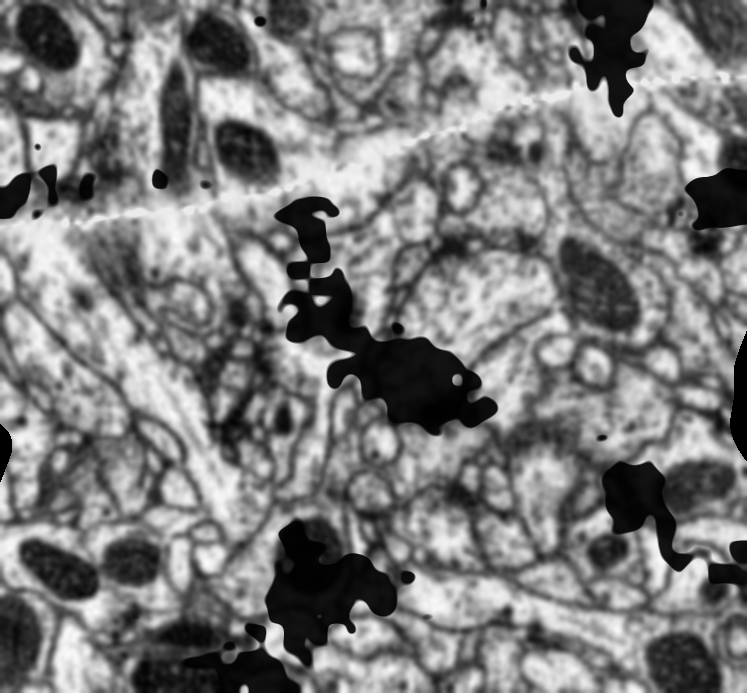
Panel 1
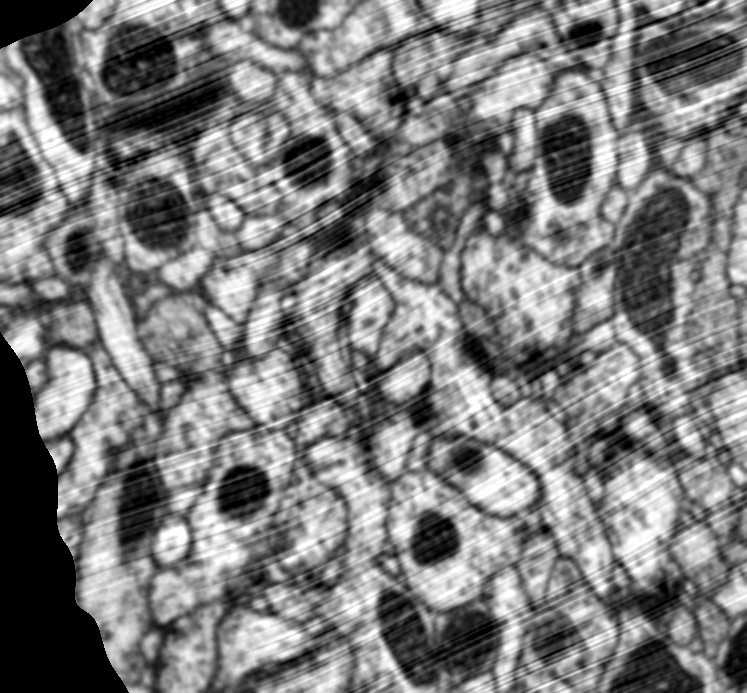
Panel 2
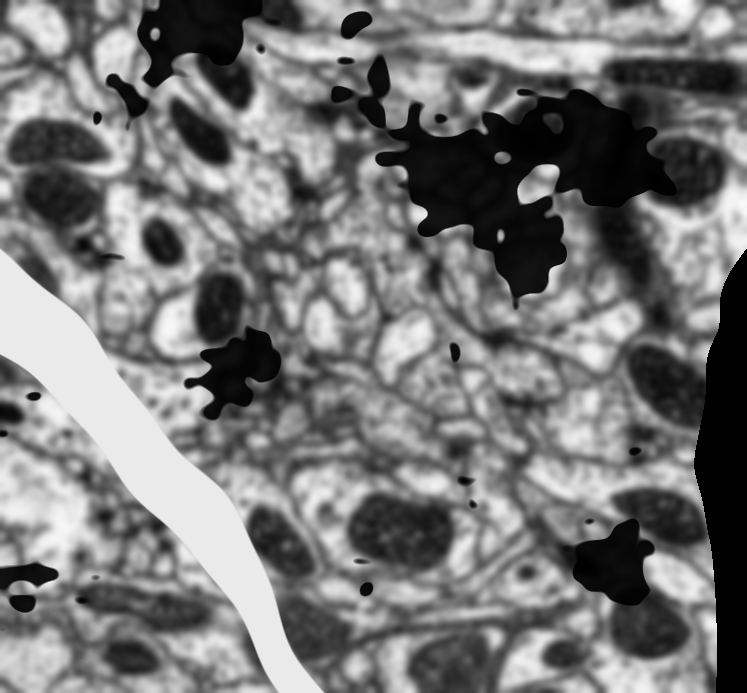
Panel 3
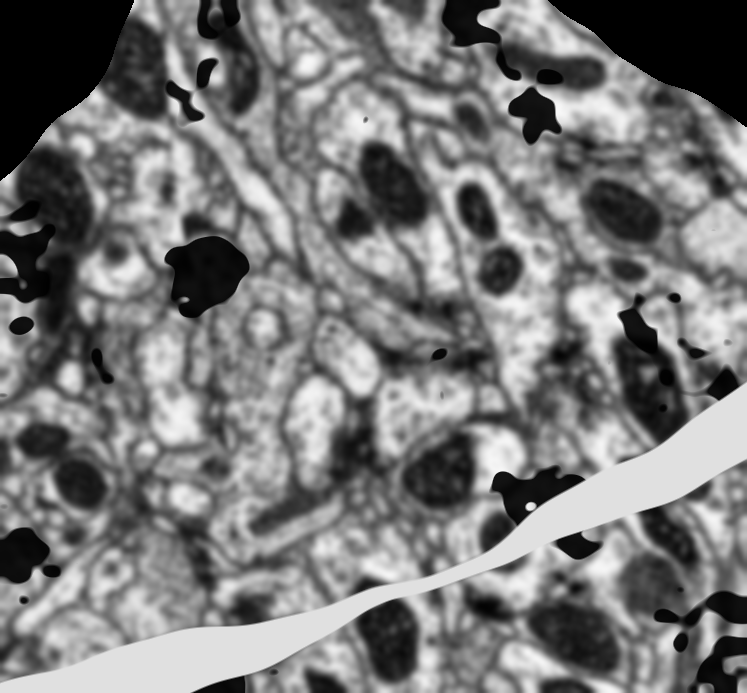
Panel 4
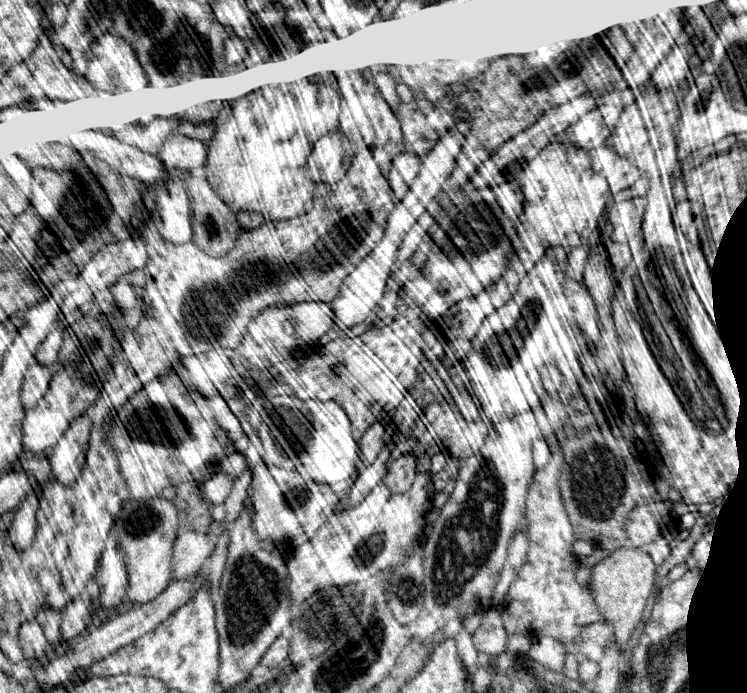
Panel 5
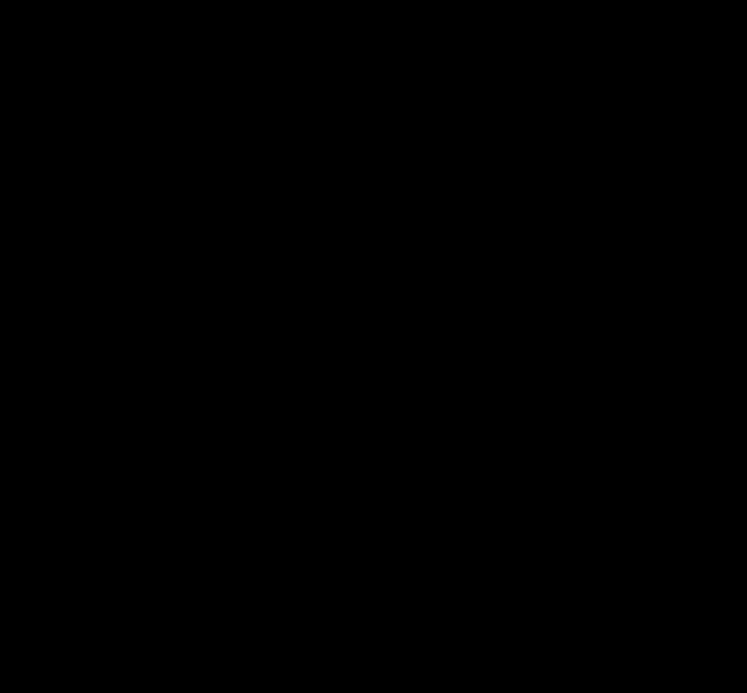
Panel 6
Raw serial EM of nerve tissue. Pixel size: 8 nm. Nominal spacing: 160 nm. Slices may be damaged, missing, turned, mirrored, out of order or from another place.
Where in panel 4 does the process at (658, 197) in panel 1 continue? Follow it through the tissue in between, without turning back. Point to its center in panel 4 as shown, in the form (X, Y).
(678, 176)

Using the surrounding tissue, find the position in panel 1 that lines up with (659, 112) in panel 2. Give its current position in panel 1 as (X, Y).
(652, 434)

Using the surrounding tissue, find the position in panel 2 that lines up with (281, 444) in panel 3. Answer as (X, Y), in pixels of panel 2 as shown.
(528, 324)

